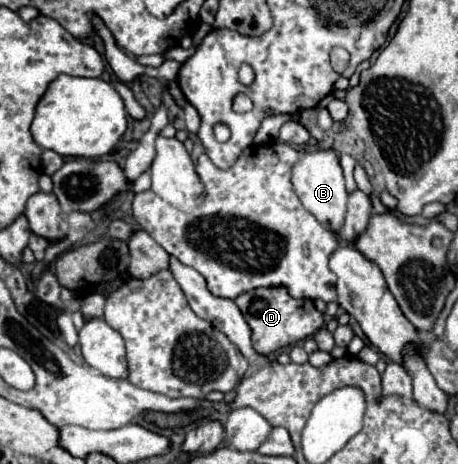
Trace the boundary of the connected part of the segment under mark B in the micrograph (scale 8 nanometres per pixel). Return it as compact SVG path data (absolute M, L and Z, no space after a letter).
M320 149L312 153L304 153L300 161L292 169L292 183L294 191L300 197L302 205L330 231L340 233L344 225L344 213L346 213L346 201L348 201L348 191L344 187L344 175L338 163L338 155L330 149Z

